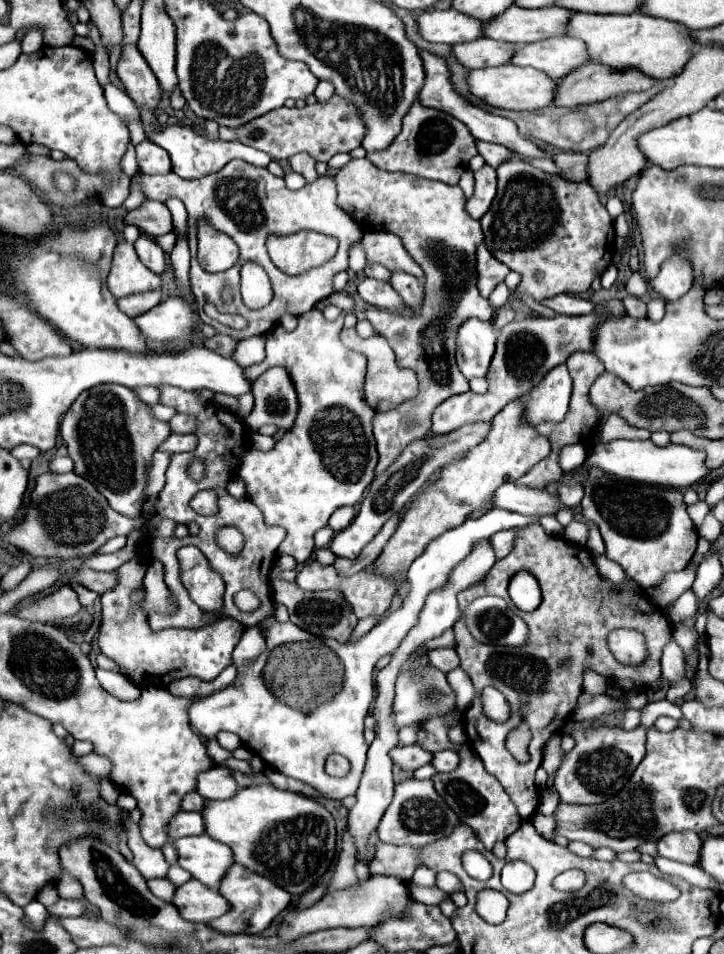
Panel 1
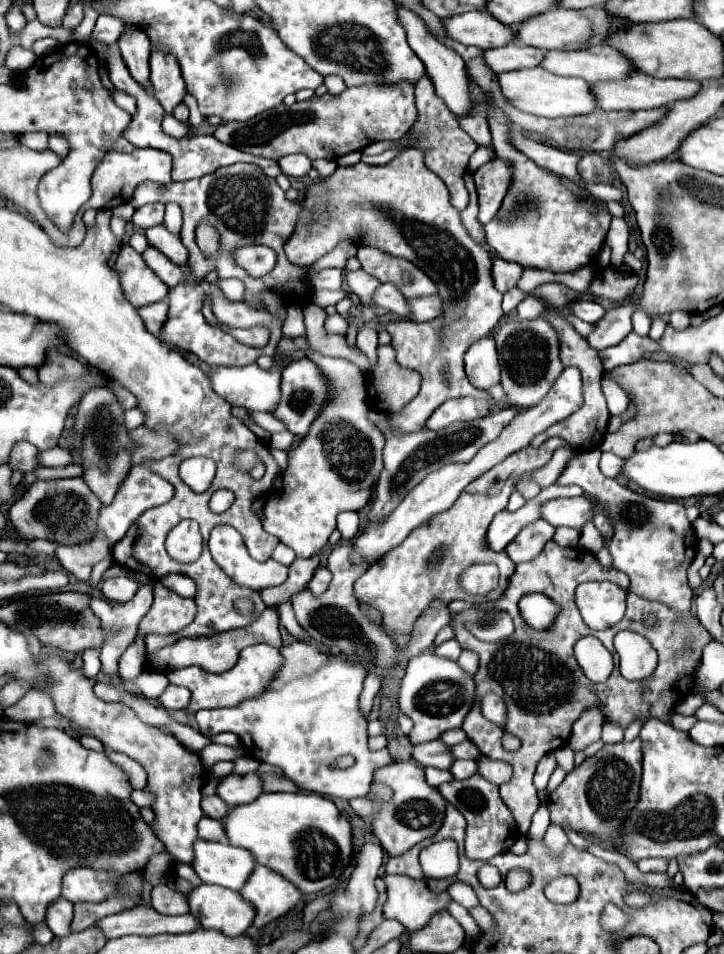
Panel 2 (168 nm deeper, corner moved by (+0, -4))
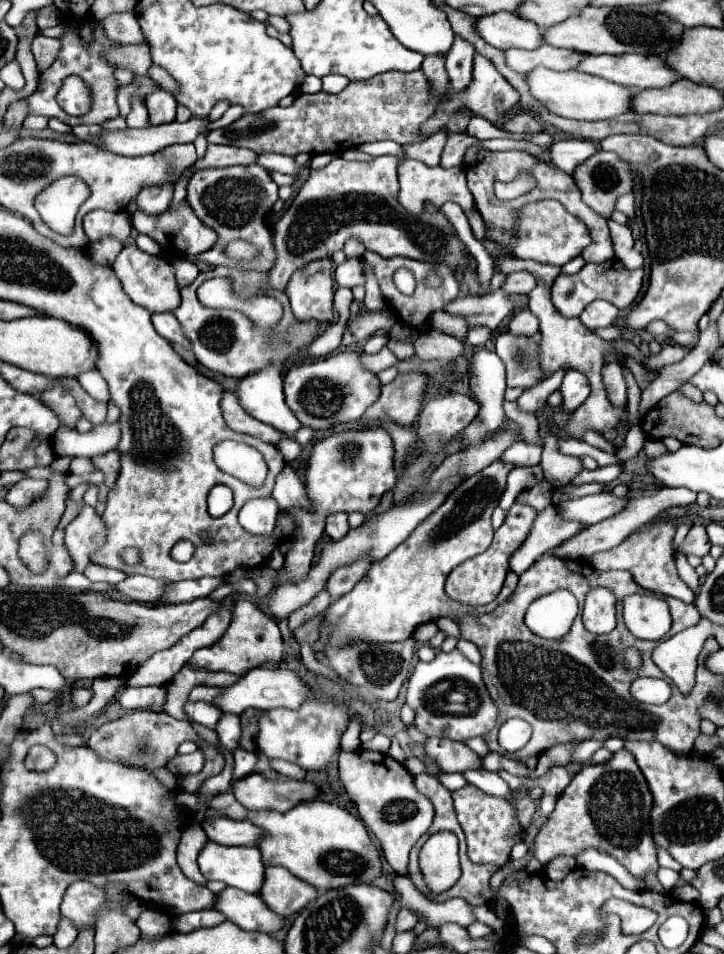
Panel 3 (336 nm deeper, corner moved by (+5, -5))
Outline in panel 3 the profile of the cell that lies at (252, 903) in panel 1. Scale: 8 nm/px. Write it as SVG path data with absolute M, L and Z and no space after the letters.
M268 867L268 881L260 889L260 897L274 913L284 917L302 911L310 901L316 899L316 887L300 881L284 867Z

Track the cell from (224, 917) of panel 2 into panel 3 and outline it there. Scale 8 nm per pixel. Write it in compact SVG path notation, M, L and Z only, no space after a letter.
M228 887L224 893L220 893L220 901L214 909L220 909L226 919L236 923L244 931L260 931L272 935L286 925L286 919L270 911L260 895L252 895L236 887Z

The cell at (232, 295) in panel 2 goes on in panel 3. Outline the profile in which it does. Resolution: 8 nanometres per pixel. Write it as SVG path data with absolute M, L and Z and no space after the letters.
M182 201L180 205L170 207L170 209L166 209L160 215L150 215L150 213L144 213L142 209L136 209L136 213L132 215L132 225L136 227L138 233L144 233L144 235L152 237L164 249L174 249L176 253L184 253L184 255L204 253L204 251L208 251L218 241L218 235L214 233L214 229L210 229L208 225L204 225L196 217L192 207L188 205L188 201Z

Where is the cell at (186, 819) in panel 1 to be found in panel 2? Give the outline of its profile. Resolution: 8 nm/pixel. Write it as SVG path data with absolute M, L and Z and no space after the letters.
M203 816L199 820L199 824L197 824L197 830L199 830L199 838L203 838L203 840L227 842L225 830L223 830L223 822L219 822L219 820L213 820L213 818Z

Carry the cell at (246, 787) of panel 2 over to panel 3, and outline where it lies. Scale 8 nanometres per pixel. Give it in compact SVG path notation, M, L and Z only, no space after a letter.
M250 773L248 777L240 779L234 783L234 797L248 809L248 811L288 811L292 807L296 807L302 801L312 801L318 797L318 787L312 789L310 785L284 777L280 773Z

